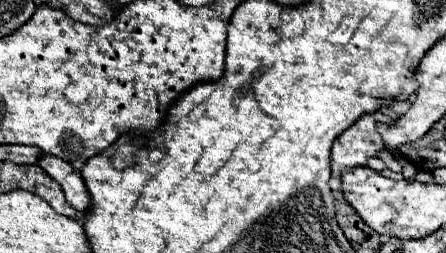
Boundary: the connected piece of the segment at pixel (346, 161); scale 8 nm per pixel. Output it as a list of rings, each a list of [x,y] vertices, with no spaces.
[[[373,114],[361,116],[351,128],[337,136],[331,146],[331,170],[333,176],[341,176],[343,168],[367,166],[371,156],[383,150],[383,140],[377,132],[377,120]]]

